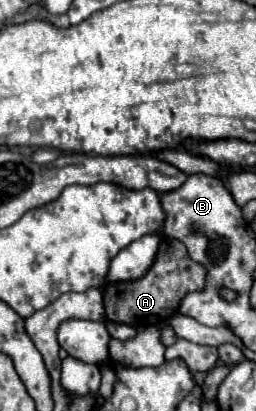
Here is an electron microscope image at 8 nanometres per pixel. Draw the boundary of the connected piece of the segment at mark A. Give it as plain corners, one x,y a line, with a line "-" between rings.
164,237
154,265
142,279
106,285
106,289
104,289
106,317
108,317
108,321
126,323
132,327
148,327
152,323
160,323
178,311
180,301
188,293
204,289
206,275
208,275
206,267
192,261
186,247
180,241

